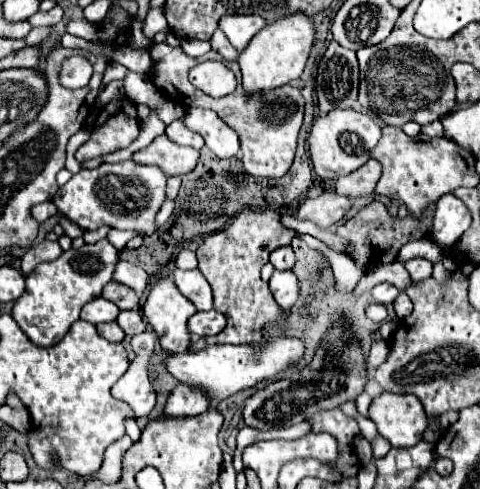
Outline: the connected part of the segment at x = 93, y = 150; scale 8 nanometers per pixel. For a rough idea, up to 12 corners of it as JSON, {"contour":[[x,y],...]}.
{"contour":[[111,102],[77,162],[127,148],[139,136],[135,102]]}

